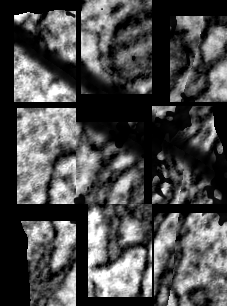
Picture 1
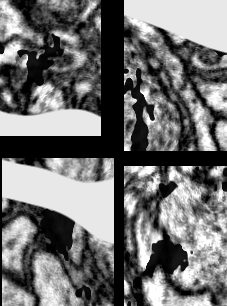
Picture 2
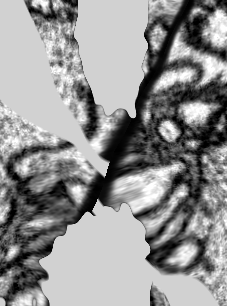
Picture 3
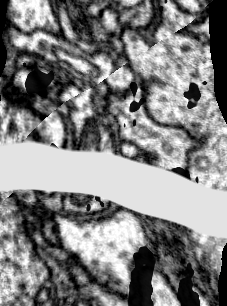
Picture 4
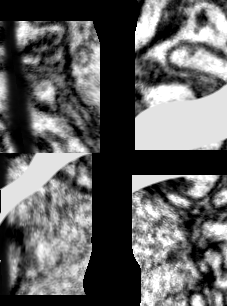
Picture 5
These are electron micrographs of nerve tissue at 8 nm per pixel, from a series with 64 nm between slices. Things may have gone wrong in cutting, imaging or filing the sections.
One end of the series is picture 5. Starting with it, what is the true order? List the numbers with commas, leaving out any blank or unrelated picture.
5, 3, 4, 2, 1

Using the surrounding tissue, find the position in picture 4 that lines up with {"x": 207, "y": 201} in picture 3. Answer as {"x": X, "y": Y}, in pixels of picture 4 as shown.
{"x": 26, "y": 258}

